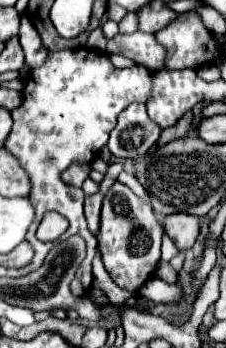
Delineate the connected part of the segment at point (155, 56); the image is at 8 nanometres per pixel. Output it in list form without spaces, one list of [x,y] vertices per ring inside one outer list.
[[[133,32],[133,34],[117,34],[107,44],[109,54],[123,54],[137,64],[143,64],[151,72],[165,68],[165,48],[155,40],[153,34]]]

